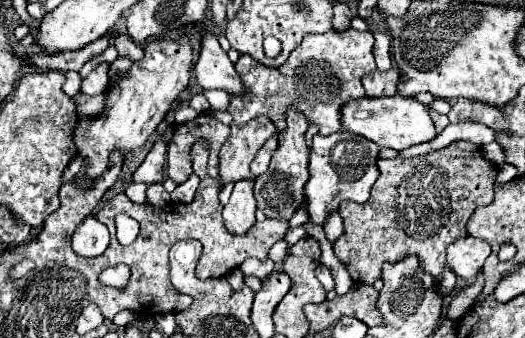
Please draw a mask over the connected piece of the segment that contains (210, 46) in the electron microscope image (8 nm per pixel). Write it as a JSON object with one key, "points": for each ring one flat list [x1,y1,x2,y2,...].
{"points":[[205,33,203,37,195,75,203,89,221,89,231,97,245,95,245,83,241,81,241,75,237,75,235,63,221,49,217,37,211,33]]}

